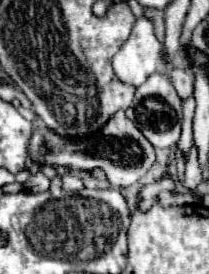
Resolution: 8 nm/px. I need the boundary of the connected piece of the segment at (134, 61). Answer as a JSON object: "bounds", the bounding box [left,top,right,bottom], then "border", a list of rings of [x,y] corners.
{"bounds":[113,18,161,86],"border":[[[151,18],[135,20],[131,38],[121,46],[113,58],[113,70],[125,84],[139,86],[151,74],[161,70],[161,44],[155,38]]]}

